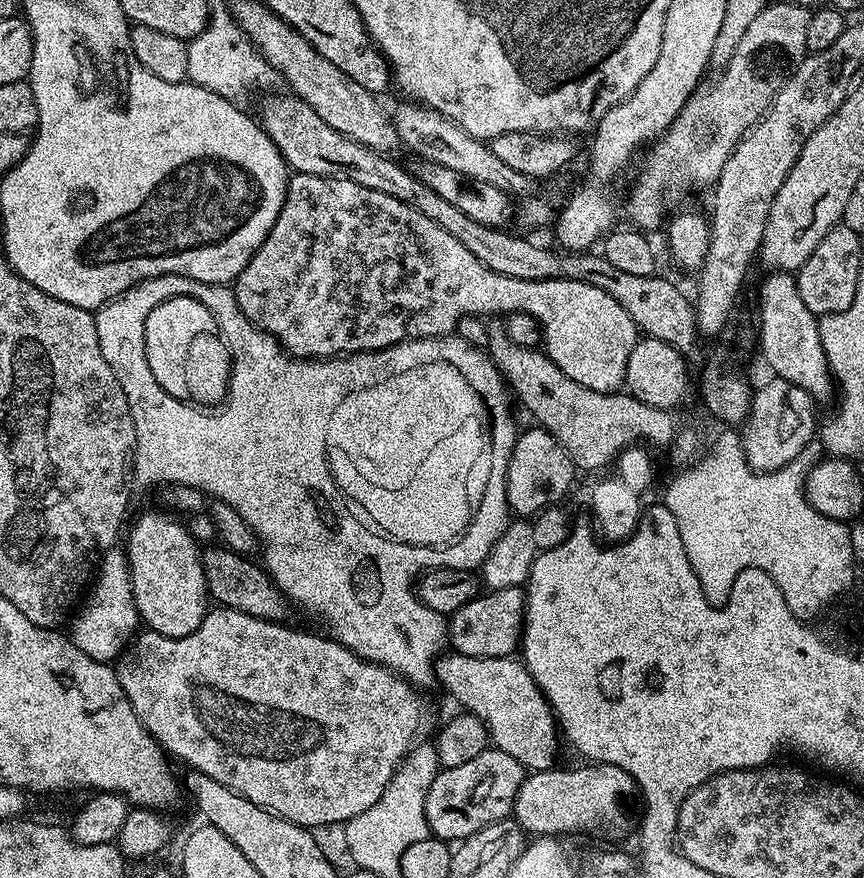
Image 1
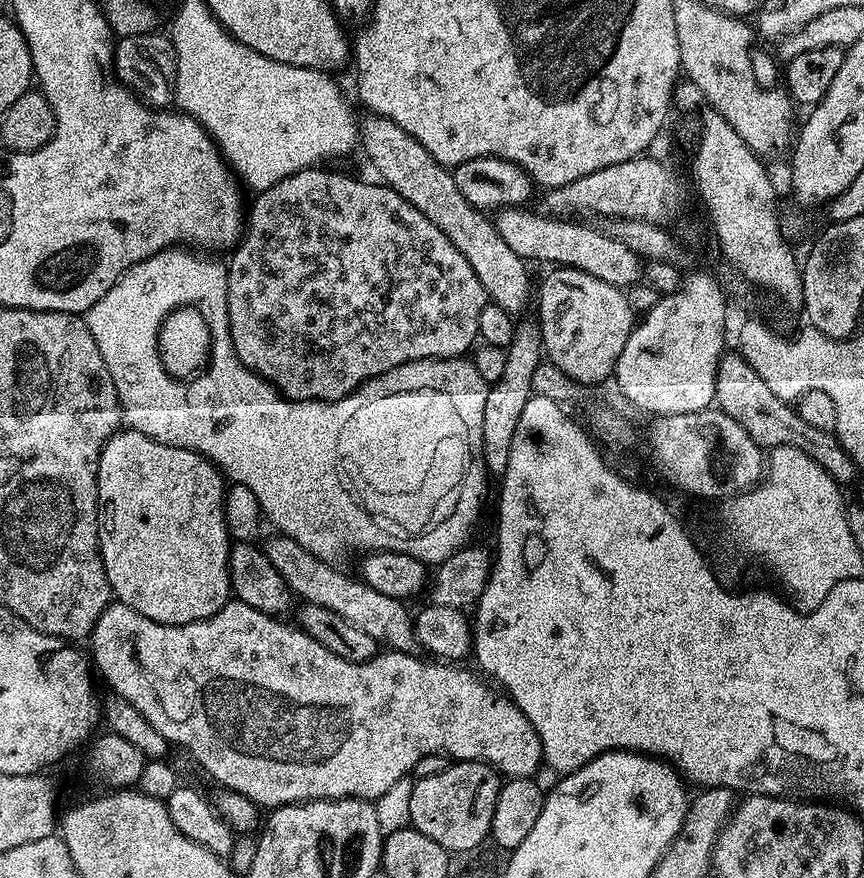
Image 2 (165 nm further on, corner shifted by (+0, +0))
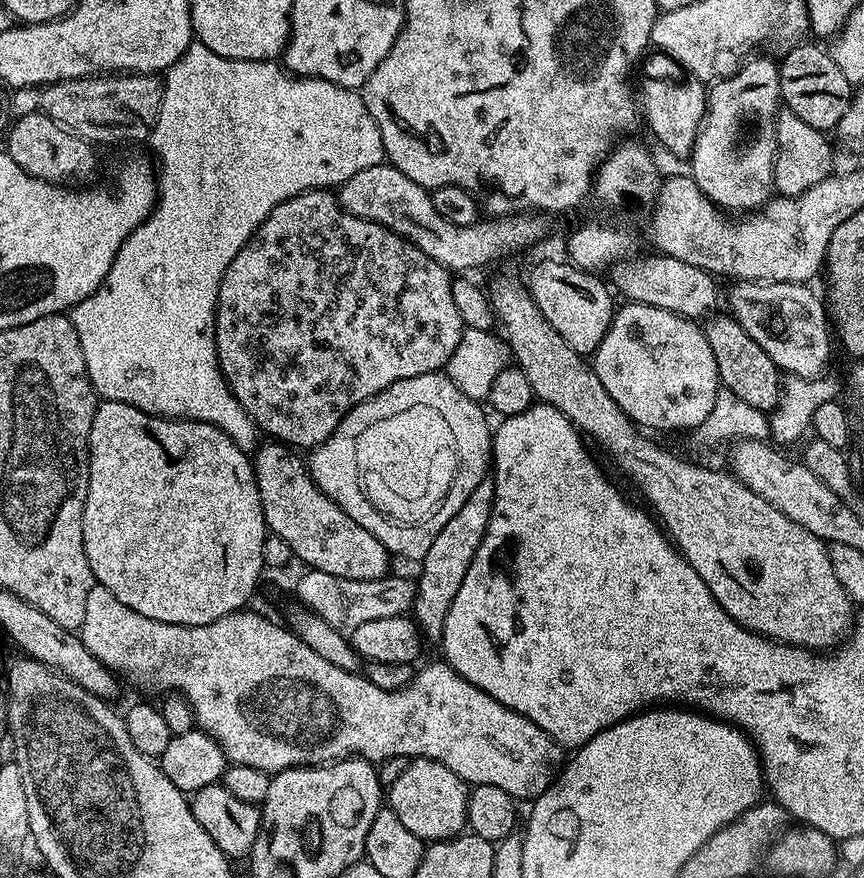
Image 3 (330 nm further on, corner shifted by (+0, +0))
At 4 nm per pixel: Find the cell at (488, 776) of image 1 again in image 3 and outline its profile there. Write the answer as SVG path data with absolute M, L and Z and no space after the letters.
M423 758L409 759L406 770L398 777L398 782L390 785L386 792L386 804L398 814L402 826L410 830L419 840L435 842L451 840L465 831L468 822L469 785L464 783L454 770L442 766L437 760Z

